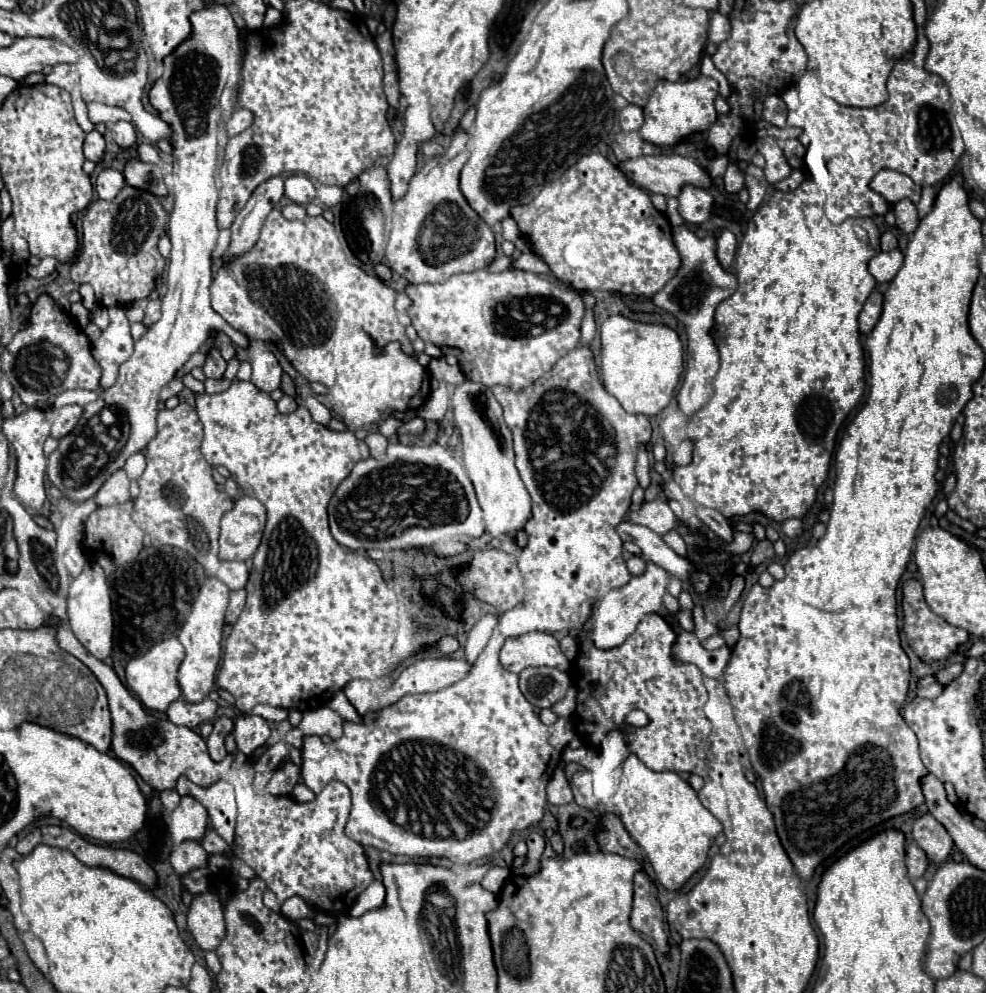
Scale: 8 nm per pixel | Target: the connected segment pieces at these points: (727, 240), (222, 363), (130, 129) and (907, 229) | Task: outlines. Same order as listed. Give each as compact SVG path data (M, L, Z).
M723 230L717 239L717 259L723 269L731 267L733 257L735 257L735 249L737 249L735 235L730 230Z
M217 347L209 349L207 359L205 359L205 365L203 365L203 373L205 373L207 377L219 379L219 377L223 375L225 367L227 367L227 361L225 361L225 359L219 355L219 349L217 349Z
M117 121L111 129L111 135L117 145L122 149L129 148L129 145L135 143L135 127L133 123L127 123L127 121Z
M901 199L899 203L893 205L895 211L895 219L897 219L897 227L903 233L913 233L917 223L919 223L919 215L917 215L917 207L913 205L911 199Z

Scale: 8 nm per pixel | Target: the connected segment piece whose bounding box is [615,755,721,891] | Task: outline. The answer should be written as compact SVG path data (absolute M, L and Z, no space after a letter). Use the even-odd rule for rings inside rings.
M629 755L623 765L621 785L615 793L615 807L625 829L653 865L657 881L669 891L681 889L683 883L705 865L713 837L721 833L721 821L701 805L687 781L673 771L655 773L635 755Z

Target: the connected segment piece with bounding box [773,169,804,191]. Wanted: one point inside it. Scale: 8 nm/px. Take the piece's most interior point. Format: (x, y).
(795, 179)

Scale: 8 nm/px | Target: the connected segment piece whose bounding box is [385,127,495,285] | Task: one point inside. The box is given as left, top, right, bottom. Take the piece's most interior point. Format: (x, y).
(435, 234)

